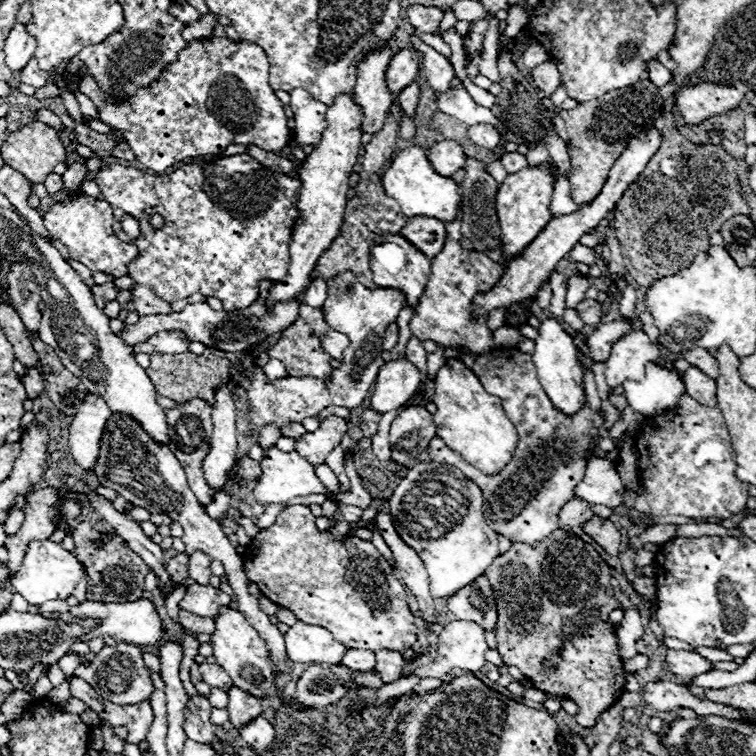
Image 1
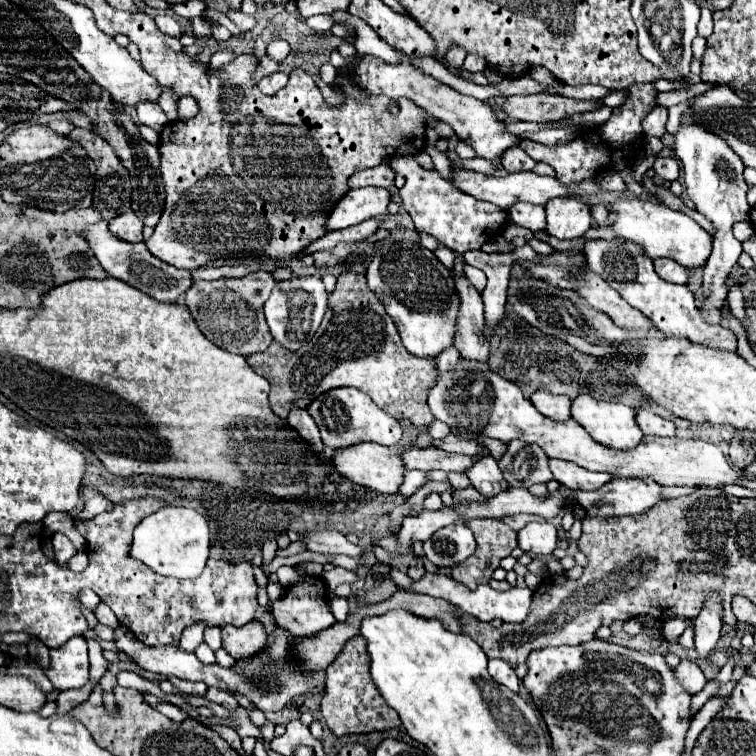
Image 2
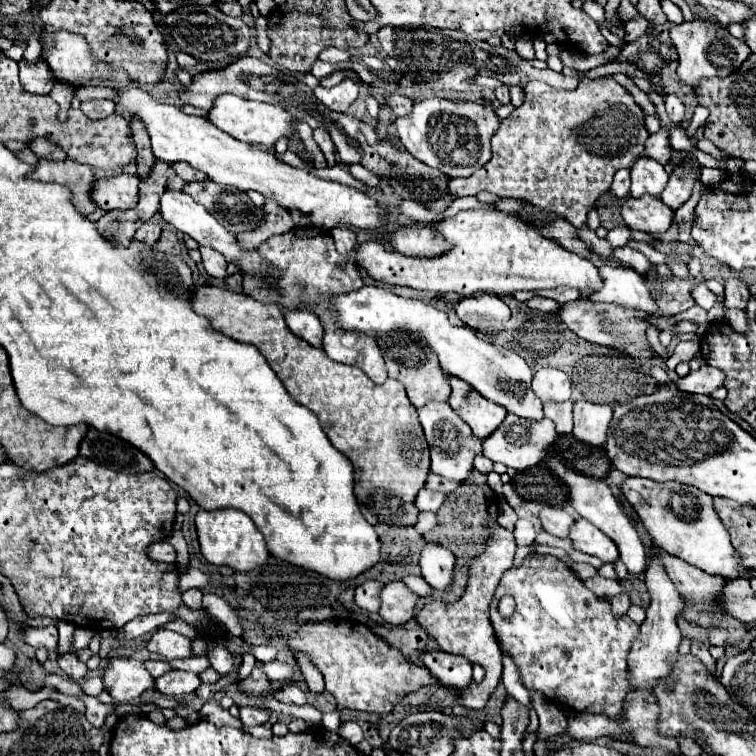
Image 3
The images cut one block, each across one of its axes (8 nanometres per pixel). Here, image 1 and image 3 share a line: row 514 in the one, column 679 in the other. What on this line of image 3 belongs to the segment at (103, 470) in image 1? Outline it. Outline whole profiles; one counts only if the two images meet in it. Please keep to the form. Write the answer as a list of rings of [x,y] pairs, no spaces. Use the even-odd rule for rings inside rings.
[[[686,152],[686,158],[682,162],[682,166],[674,166],[674,172],[662,192],[662,202],[672,208],[672,210],[678,210],[692,194],[692,186],[694,186],[694,168],[692,168],[692,162],[694,162],[694,154],[692,152]]]

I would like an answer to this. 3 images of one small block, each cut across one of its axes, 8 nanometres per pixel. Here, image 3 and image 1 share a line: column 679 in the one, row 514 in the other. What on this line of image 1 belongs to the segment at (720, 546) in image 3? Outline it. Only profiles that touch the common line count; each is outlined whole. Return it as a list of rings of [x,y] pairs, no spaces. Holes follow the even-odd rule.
[[[516,348],[480,354],[472,366],[472,372],[478,376],[488,394],[496,394],[502,402],[506,402],[506,414],[512,418],[518,432],[514,458],[502,474],[486,476],[478,468],[466,464],[436,436],[428,446],[430,460],[454,466],[468,480],[476,482],[484,496],[482,514],[488,522],[492,520],[492,528],[498,534],[506,536],[510,542],[536,544],[558,528],[558,512],[574,496],[574,486],[582,480],[590,450],[598,446],[598,436],[592,438],[592,434],[598,434],[594,426],[602,426],[602,414],[594,414],[588,404],[584,404],[584,410],[574,416],[564,416],[562,412],[554,410],[550,398],[544,394],[538,382],[532,356],[522,354]]]

